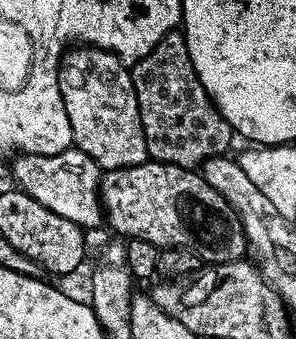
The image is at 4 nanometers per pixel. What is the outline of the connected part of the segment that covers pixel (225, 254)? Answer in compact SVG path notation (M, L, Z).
M149 161L133 167L119 167L104 171L100 176L100 206L103 218L118 234L128 239L150 241L159 247L190 247L205 264L229 263L231 259L243 259L248 251L248 239L234 209L211 187L199 170L179 167L173 163Z

